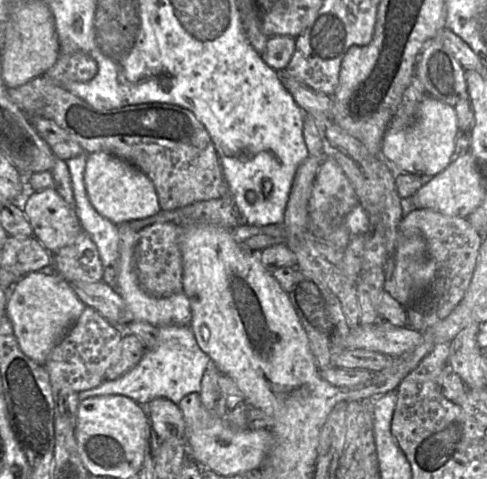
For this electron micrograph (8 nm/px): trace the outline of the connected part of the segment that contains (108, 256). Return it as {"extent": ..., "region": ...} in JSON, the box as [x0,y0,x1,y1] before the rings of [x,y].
{"extent":[66,153,119,291],"region":[[[88,153],[66,160],[69,169],[74,206],[82,229],[95,243],[103,265],[103,281],[116,291],[119,267],[118,226],[100,215],[92,206],[84,182]]]}

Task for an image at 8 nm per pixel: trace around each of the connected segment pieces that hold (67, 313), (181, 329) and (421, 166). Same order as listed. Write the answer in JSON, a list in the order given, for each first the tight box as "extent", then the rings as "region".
[{"extent":[6,271,85,365],"region":[[[35,271],[14,284],[6,304],[6,315],[12,323],[22,352],[43,365],[51,350],[76,323],[85,307],[71,287],[54,271]]]},{"extent":[78,326,210,406],"region":[[[163,326],[158,328],[158,341],[154,348],[146,350],[139,363],[115,380],[105,379],[99,386],[78,393],[80,401],[89,397],[117,394],[147,406],[153,399],[164,397],[177,405],[181,399],[201,389],[201,381],[210,357],[198,346],[189,326]]]},{"extent":[380,96,458,176],"region":[[[430,96],[419,105],[417,118],[405,128],[388,126],[380,155],[397,171],[419,176],[435,176],[454,159],[455,137],[458,131],[456,113],[453,107]]]}]

